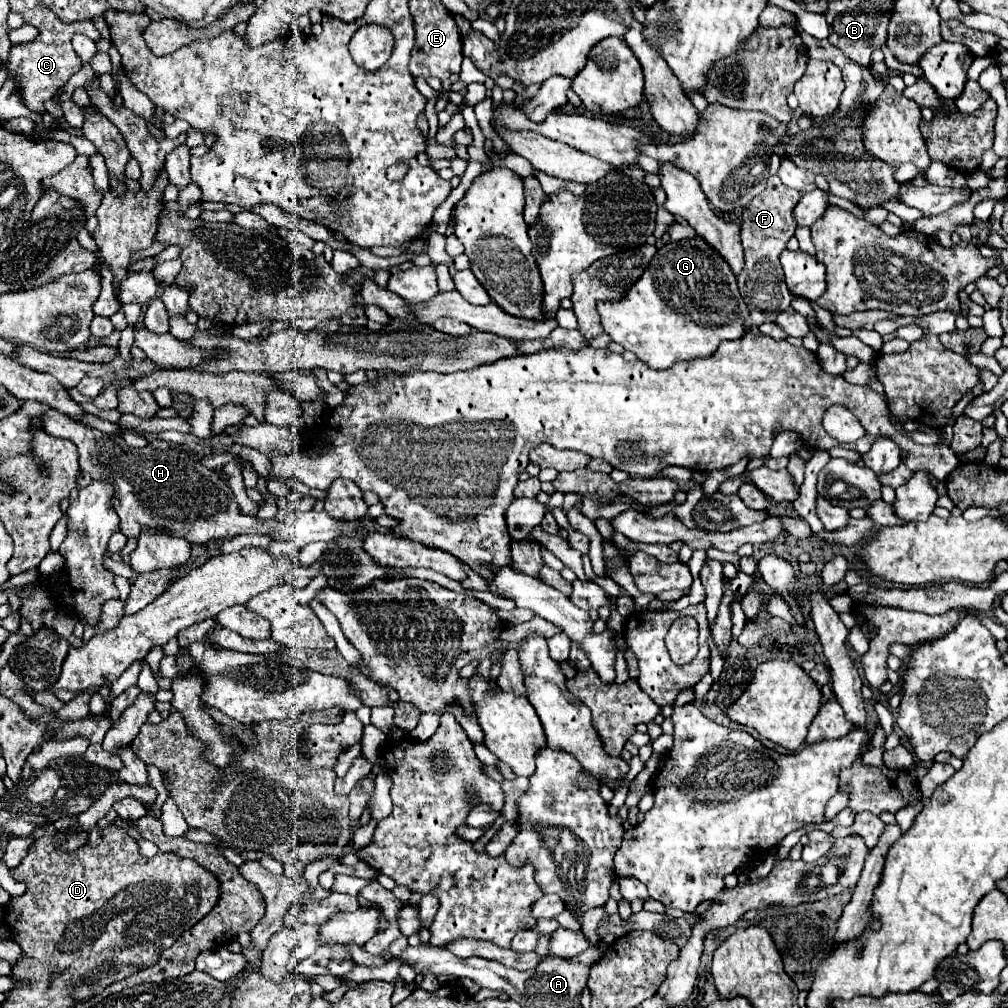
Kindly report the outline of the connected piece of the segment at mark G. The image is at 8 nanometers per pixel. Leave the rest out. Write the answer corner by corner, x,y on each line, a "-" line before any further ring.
700,236
664,244
628,294
614,304
600,302
598,312
602,316
604,332
614,342
624,346
624,350
632,350
642,362
658,370
672,368
676,362
692,358
710,358
710,354
718,350
720,342
738,340
746,334
744,320
748,318
748,306
744,306
744,298
740,298
732,268

